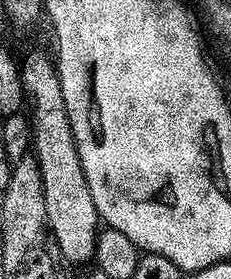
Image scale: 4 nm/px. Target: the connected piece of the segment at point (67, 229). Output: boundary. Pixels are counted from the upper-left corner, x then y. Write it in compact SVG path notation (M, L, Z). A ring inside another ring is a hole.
M33 54L21 66L21 83L25 85L28 99L33 100L31 113L31 153L42 170L43 197L46 200L47 220L61 250L62 259L70 262L93 262L93 253L99 233L99 215L95 200L91 200L91 188L87 188L87 176L83 176L83 164L71 132L71 120L63 104L63 88L52 57Z

